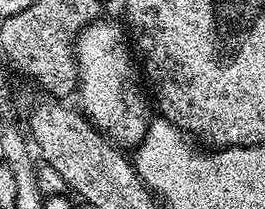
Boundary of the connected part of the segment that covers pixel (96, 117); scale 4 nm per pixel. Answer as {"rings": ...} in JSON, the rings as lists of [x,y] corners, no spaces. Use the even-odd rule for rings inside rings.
{"rings":[[[100,18],[94,24],[88,24],[75,40],[73,51],[80,104],[78,107],[92,128],[98,129],[120,149],[131,150],[143,141],[147,133],[149,100],[143,97],[139,89],[139,80],[131,65],[132,49],[125,39],[124,29],[119,29],[115,24],[106,24],[105,20]]]}

